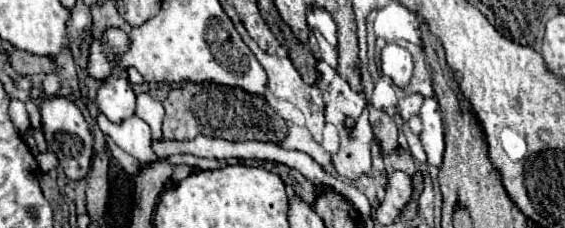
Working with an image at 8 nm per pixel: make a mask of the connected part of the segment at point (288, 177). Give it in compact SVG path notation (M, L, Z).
M245 160L245 166L259 166L259 168L267 168L267 170L273 170L281 176L281 180L285 184L289 184L295 194L303 200L303 202L309 202L309 206L315 206L315 200L317 200L317 190L315 186L297 170L291 170L289 166L285 164L279 164L279 162L271 162L271 160Z

